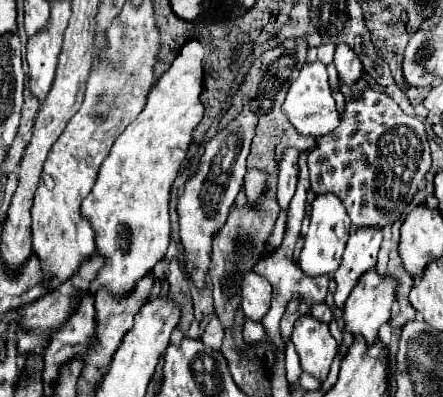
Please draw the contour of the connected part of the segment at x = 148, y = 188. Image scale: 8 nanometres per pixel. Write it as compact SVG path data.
M197 38L185 42L171 68L149 92L147 106L139 118L113 142L107 158L99 166L93 190L83 200L81 212L93 222L97 252L105 258L105 266L93 280L93 294L101 286L109 288L115 296L127 294L167 252L171 238L171 188L187 158L193 132L205 114L201 102L205 90L203 56L205 46Z

